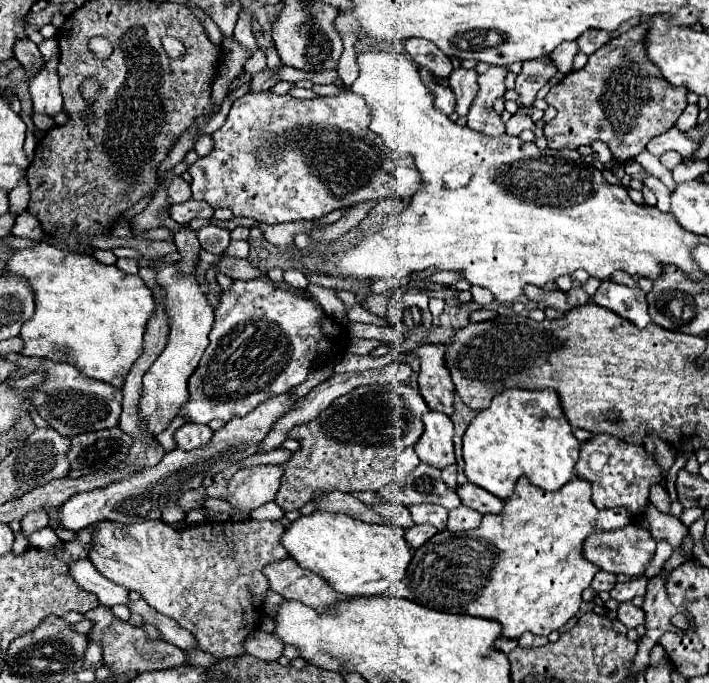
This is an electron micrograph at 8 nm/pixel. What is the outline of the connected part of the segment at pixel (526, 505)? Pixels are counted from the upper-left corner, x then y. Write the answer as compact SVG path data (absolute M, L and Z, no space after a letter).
M520 477L514 493L506 499L504 511L498 515L484 515L482 525L466 533L438 531L428 543L418 547L412 555L408 571L400 583L388 593L404 597L418 605L440 609L446 613L466 613L472 617L496 619L502 623L502 637L516 639L524 631L548 635L572 619L582 603L582 591L590 587L598 565L584 557L584 541L596 531L614 531L632 523L632 513L624 507L598 509L592 501L592 483L574 477L558 491L544 491Z

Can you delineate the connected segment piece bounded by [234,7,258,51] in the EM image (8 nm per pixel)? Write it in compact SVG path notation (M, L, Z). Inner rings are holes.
M242 7L240 19L238 19L236 29L234 29L234 39L240 41L246 47L246 51L250 51L250 49L252 51L258 51L258 43L256 43L256 37L252 33L252 21L254 21L254 17L250 13L246 13L246 11L248 9Z

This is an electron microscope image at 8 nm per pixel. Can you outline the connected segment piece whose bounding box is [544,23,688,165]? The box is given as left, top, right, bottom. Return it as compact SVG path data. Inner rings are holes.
M640 23L640 25L632 27L630 31L622 33L620 37L610 39L606 45L602 45L598 51L594 51L588 57L588 63L584 69L570 71L558 85L554 85L550 89L550 93L546 95L546 101L548 101L548 105L558 109L558 115L552 121L548 121L544 127L544 137L546 137L550 149L578 149L580 145L590 145L600 139L612 151L614 161L618 161L618 165L622 165L622 163L634 159L636 155L640 155L646 149L648 139L652 139L654 135L660 135L676 125L680 113L688 105L686 103L688 89L674 87L662 77L660 69L648 59L646 45L644 45L646 35L648 35L648 25Z

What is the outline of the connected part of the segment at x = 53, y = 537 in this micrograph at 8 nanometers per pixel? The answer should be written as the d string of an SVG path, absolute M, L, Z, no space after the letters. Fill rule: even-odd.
M44 527L40 531L34 531L28 535L28 541L32 547L40 547L40 549L48 549L48 547L54 547L60 543L58 535L50 529L50 527Z

